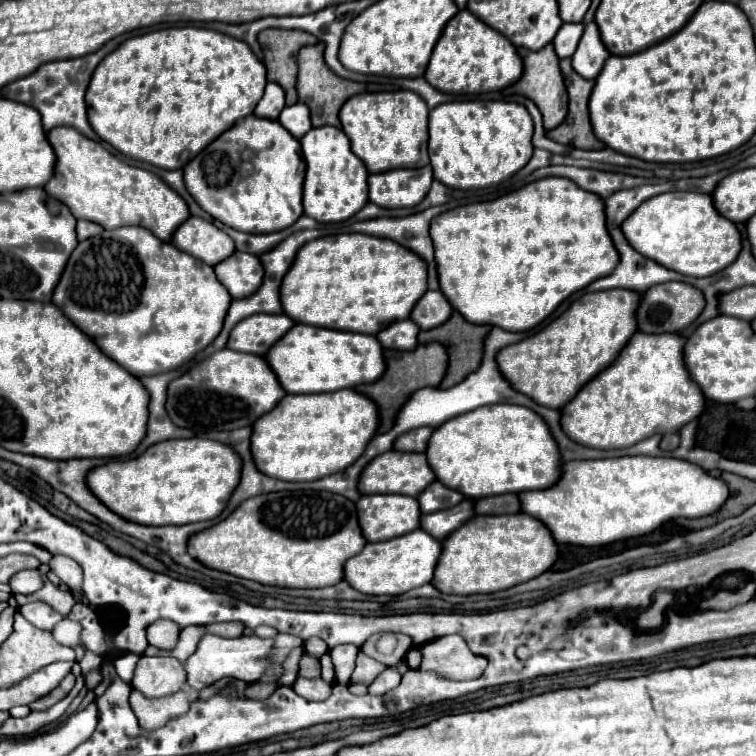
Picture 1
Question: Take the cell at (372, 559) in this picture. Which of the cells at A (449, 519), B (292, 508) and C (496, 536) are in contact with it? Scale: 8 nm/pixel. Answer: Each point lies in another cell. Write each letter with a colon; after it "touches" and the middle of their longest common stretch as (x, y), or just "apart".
A: touches (429, 534)
B: touches (350, 557)
C: touches (437, 561)

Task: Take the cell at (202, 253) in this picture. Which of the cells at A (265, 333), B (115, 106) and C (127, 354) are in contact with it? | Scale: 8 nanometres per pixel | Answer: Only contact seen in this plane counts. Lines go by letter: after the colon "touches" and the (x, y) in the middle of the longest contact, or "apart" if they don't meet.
A: apart
B: apart
C: touches (191, 254)

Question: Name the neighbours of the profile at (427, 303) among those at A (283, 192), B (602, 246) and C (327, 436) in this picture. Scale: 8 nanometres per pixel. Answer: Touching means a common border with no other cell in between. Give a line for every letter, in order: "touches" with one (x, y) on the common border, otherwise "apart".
A: apart
B: touches (446, 299)
C: apart

